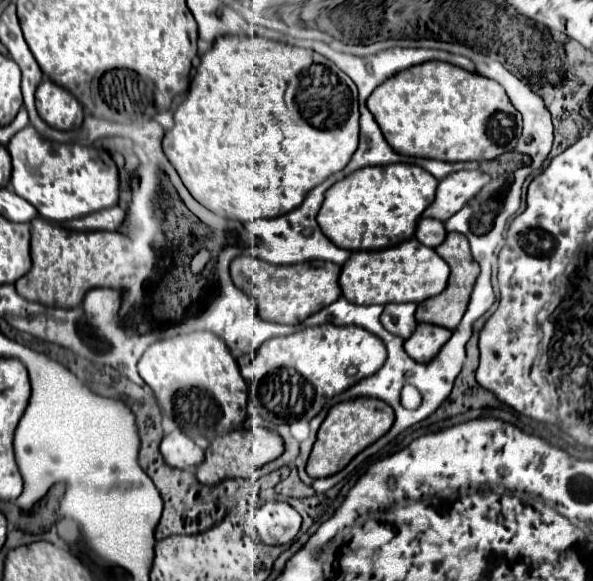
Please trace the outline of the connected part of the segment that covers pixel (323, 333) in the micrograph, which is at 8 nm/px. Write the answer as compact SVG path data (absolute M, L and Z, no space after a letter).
M325 323L319 327L301 329L287 337L275 337L275 339L265 341L265 345L261 345L261 349L257 351L255 359L247 365L245 377L249 381L251 399L257 405L257 413L265 421L271 421L271 423L293 423L297 419L311 421L321 411L325 399L373 375L377 369L381 369L385 359L387 359L387 351L385 351L383 341L377 335L369 333L363 327L355 327L355 325L337 327L337 325Z

